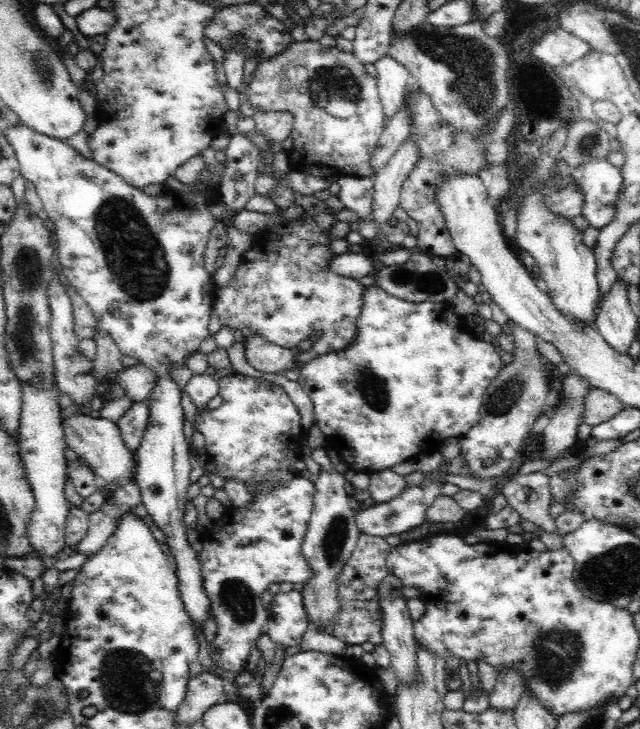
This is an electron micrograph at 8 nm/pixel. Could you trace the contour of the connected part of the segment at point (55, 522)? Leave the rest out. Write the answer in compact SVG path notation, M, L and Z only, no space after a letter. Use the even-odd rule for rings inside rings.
M34 382L34 386L26 384L22 388L22 408L18 420L18 436L16 443L18 445L19 456L23 462L25 473L31 491L34 495L35 507L34 512L30 516L30 523L27 524L27 537L32 551L40 554L44 558L54 558L66 544L65 523L70 508L69 501L64 495L64 482L67 479L67 462L64 457L65 436L61 427L60 405L58 405L59 395L62 394L57 386L54 388L43 389L39 388L39 384Z

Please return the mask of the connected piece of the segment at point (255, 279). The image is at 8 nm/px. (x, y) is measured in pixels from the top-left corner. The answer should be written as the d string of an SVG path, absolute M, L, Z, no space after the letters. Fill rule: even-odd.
M284 211L269 216L271 222L255 238L254 246L246 250L236 268L236 274L227 286L217 290L213 303L213 312L222 327L232 331L250 328L250 333L261 336L264 340L284 348L296 351L296 362L301 367L317 356L328 352L338 352L348 348L354 342L354 333L358 333L358 320L362 313L363 293L365 287L355 279L339 276L329 270L329 263L335 258L330 251L334 239L327 236L326 230L336 220L336 214L324 211L319 214L305 212L299 220L290 221L284 216ZM310 340L312 347L301 351L296 348L300 342Z

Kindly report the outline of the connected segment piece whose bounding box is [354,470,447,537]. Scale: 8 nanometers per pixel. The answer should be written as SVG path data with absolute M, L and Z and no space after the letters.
M436 470L433 473L425 474L420 485L407 485L392 500L361 509L354 516L359 532L380 537L390 536L391 534L405 535L407 531L420 526L427 520L426 510L434 502L434 499L441 495L442 486L446 483L446 477L440 477L440 471Z

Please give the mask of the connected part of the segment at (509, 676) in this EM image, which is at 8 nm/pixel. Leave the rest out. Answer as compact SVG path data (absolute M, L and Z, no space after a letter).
M514 667L502 669L497 674L496 684L489 694L489 706L502 710L512 709L514 712L523 691L524 679L520 677L520 671Z

